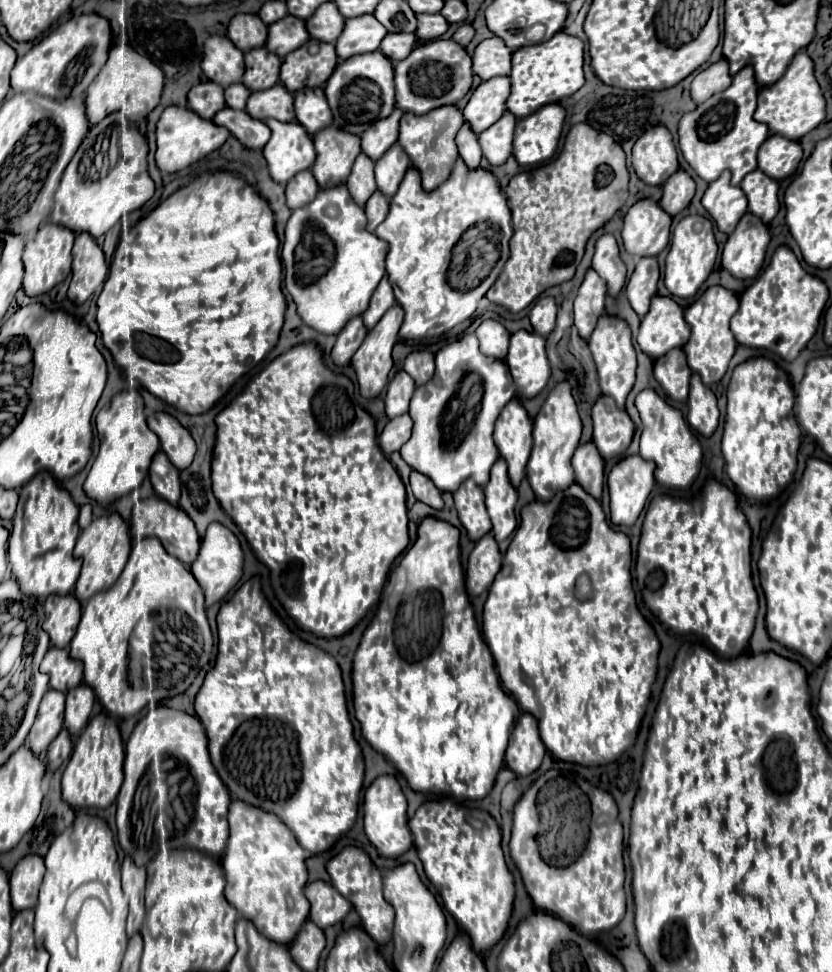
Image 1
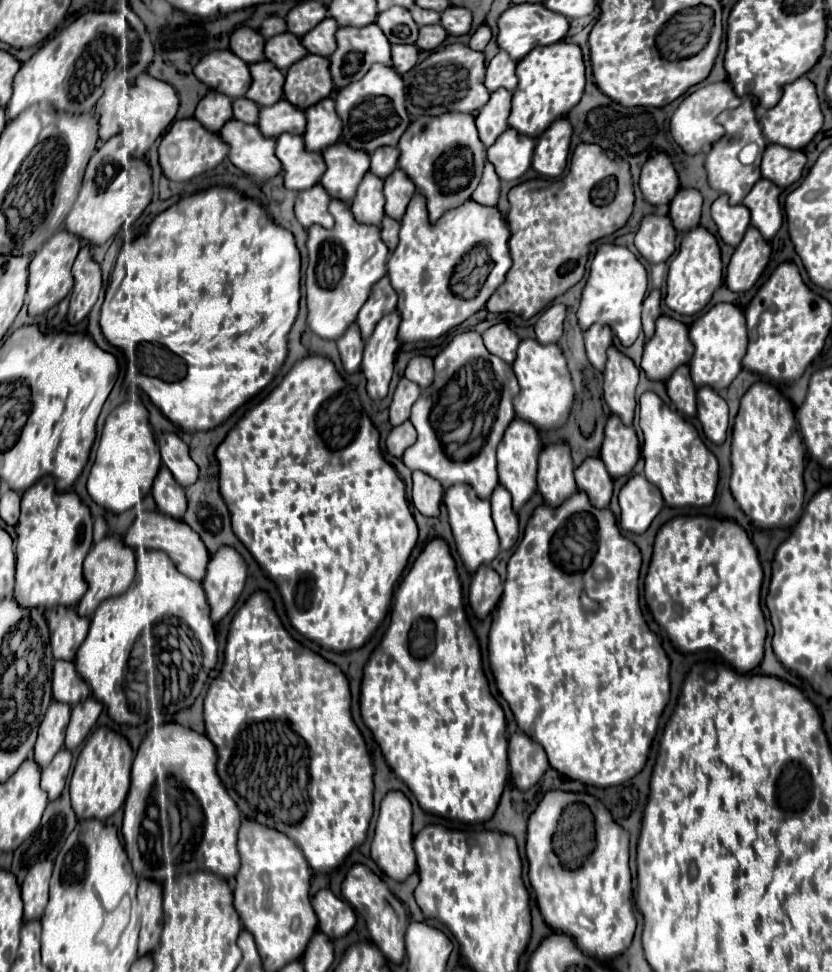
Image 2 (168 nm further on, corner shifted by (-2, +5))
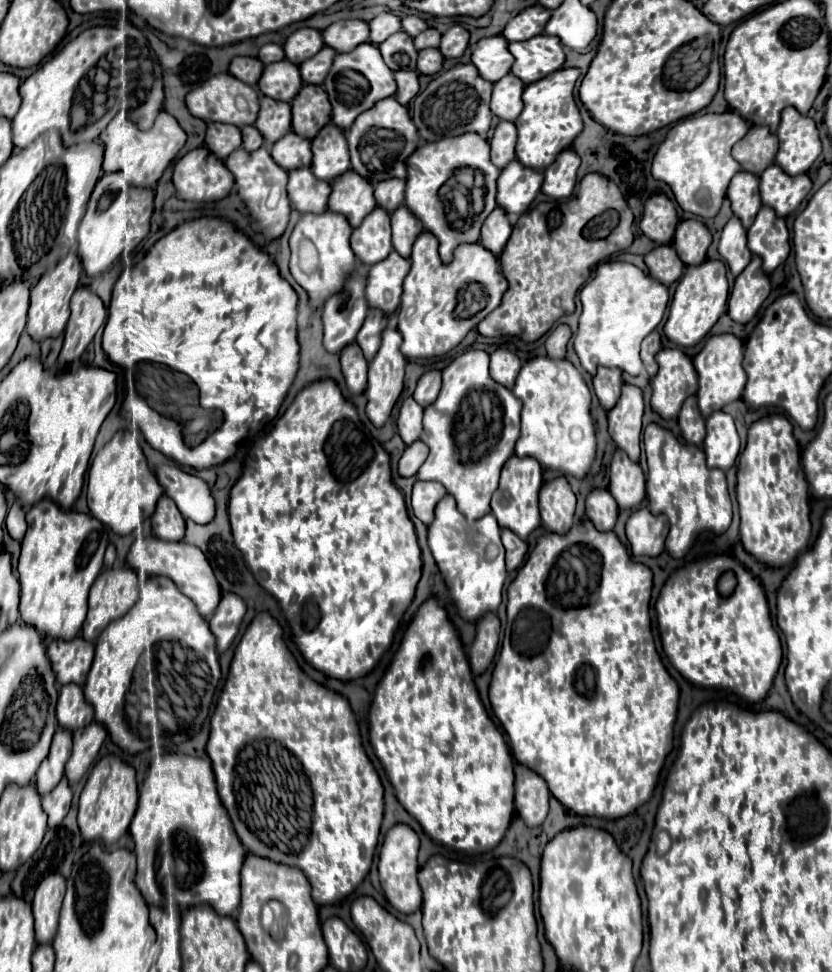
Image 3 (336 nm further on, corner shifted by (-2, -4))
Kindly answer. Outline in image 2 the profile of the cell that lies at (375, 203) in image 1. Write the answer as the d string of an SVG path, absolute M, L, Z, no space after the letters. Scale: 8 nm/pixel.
M384 218L382 220L382 230L380 230L380 238L382 242L388 246L388 250L392 252L392 248L396 248L396 240L398 240L398 232L400 232L400 224L392 218Z

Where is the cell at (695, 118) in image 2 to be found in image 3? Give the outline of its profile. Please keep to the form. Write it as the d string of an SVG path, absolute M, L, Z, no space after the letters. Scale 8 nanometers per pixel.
M736 111L704 113L692 119L680 119L660 143L652 163L652 175L670 185L674 199L684 211L700 217L714 217L726 195L732 173L740 169L740 163L732 157L732 145L740 141L750 123Z

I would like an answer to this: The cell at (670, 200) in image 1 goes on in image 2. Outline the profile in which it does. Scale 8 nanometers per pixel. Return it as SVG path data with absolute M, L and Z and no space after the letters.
M678 190L674 200L670 202L668 212L674 228L678 232L688 232L700 224L702 216L702 196L696 190Z

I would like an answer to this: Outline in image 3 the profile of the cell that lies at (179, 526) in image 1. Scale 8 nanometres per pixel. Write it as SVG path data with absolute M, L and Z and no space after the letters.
M140 535L132 543L126 561L136 573L170 577L178 585L178 589L196 603L198 611L206 619L210 619L210 615L214 613L214 609L216 609L216 605L220 601L220 587L218 587L218 581L216 581L216 577L212 573L212 567L208 565L208 559L194 545L188 545L184 541L164 541L164 539L158 539L154 535L148 535L148 537Z

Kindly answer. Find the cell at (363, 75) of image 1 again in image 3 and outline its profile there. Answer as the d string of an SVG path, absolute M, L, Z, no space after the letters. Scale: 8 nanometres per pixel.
M392 95L378 99L368 111L360 113L352 127L346 131L350 167L368 179L372 185L384 177L406 177L406 159L418 147L418 129L408 113L408 109Z

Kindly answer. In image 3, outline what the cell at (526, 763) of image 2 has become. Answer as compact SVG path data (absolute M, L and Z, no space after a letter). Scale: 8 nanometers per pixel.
M516 763L514 777L516 813L526 821L526 825L540 825L548 815L550 791L546 781L522 763Z

